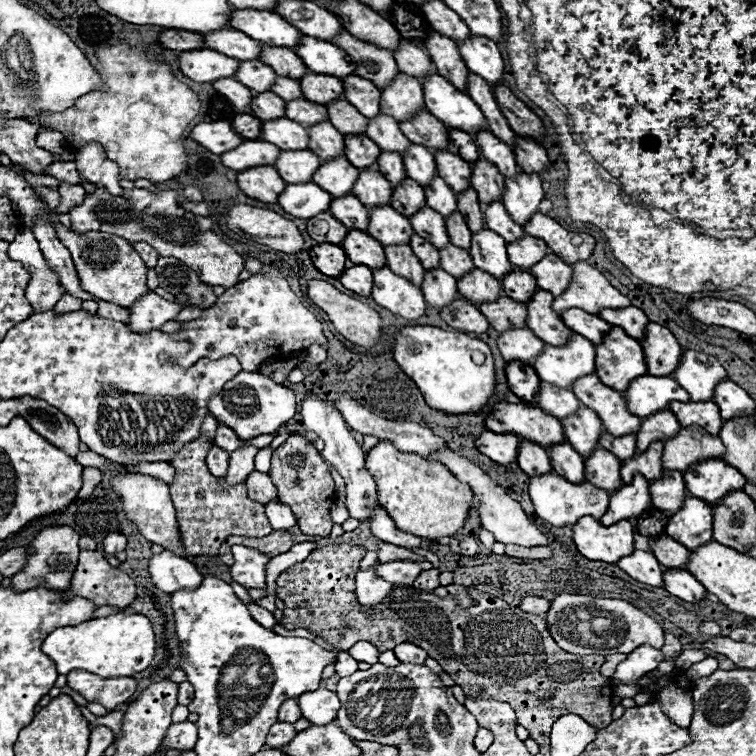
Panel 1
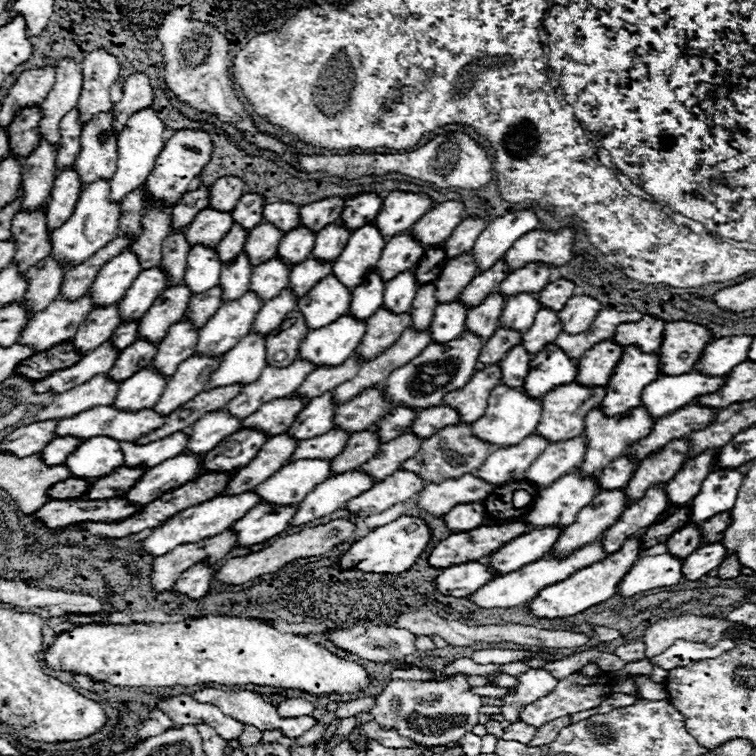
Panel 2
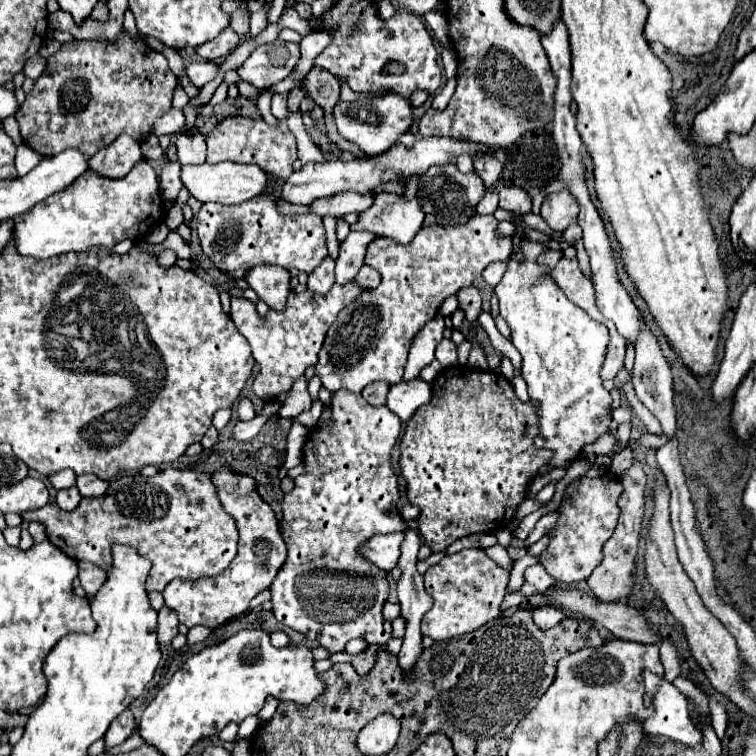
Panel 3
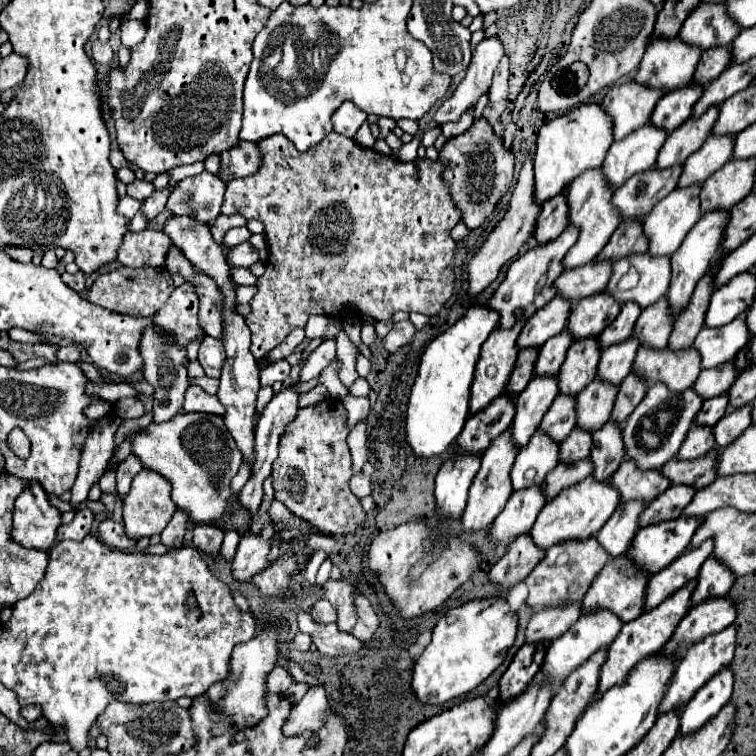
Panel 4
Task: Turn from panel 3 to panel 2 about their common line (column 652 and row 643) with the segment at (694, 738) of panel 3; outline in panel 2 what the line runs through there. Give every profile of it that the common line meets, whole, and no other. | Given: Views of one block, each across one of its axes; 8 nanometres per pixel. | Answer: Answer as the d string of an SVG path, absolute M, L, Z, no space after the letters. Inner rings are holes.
M678 640L674 642L668 650L662 654L650 658L654 666L662 666L664 670L672 670L674 666L688 666L698 660L708 660L708 658L718 658L720 654L732 650L736 644L734 640L718 640L716 644L706 644L706 642L686 642Z

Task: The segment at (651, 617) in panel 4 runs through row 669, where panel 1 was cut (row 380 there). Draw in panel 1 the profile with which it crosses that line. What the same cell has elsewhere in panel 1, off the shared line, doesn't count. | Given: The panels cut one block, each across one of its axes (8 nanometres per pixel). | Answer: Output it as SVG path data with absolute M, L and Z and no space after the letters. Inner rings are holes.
M612 328L604 336L604 342L596 346L596 374L606 386L610 386L610 388L614 388L618 392L626 392L634 378L648 374L640 342L634 340L632 336L628 336L622 328Z

